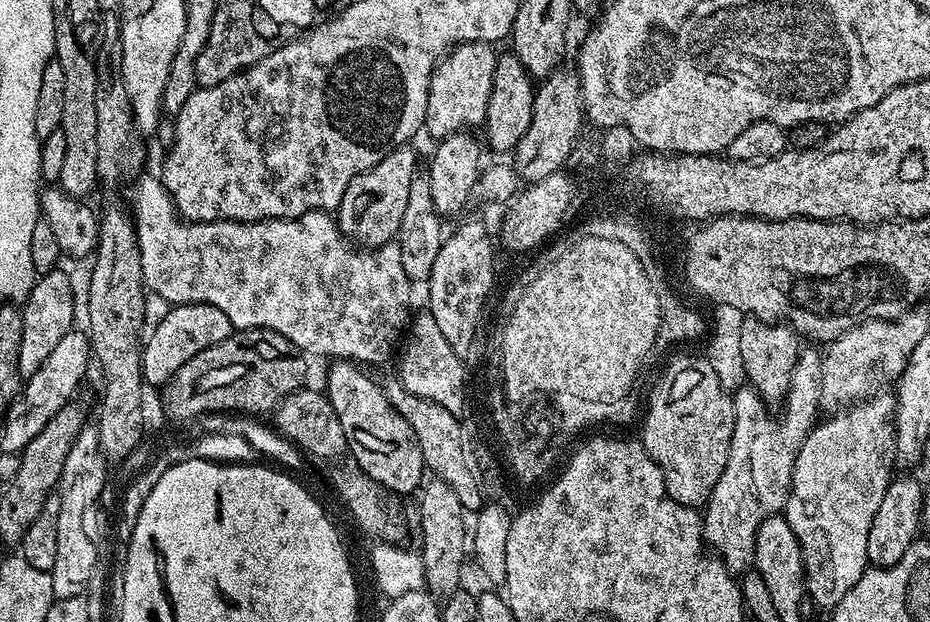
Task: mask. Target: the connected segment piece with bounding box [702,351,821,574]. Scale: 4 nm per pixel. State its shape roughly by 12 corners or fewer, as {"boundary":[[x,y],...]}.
{"boundary":[[797,360],[781,420],[734,392],[730,454],[707,547],[749,567],[760,521],[788,503],[796,455],[818,420],[820,361]]}

